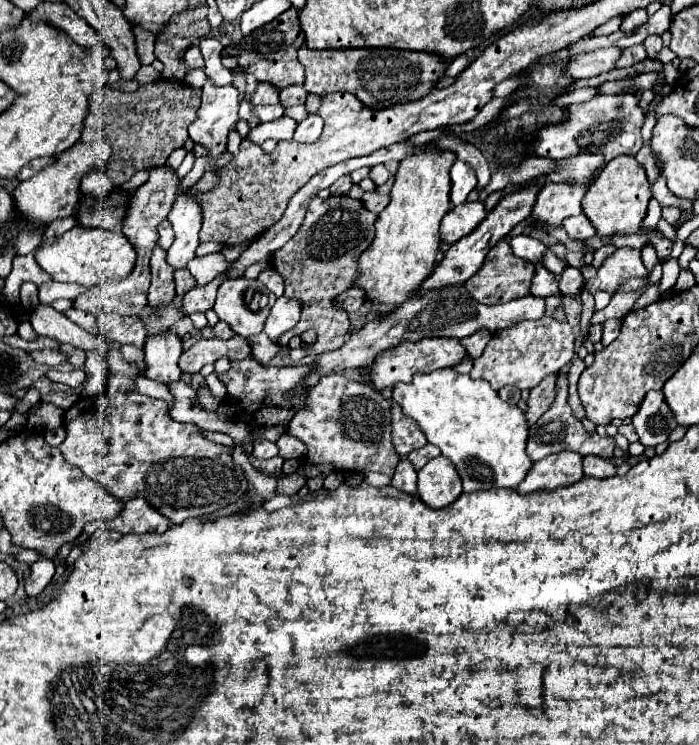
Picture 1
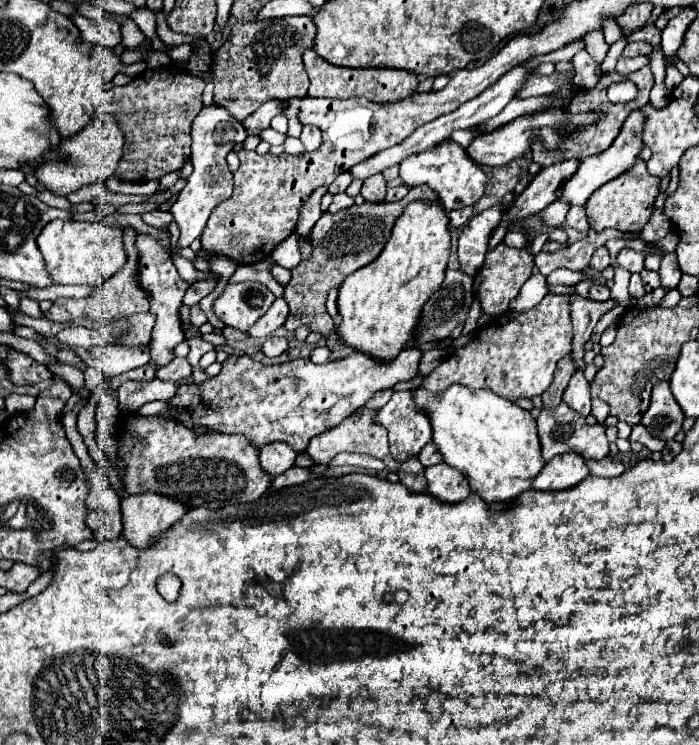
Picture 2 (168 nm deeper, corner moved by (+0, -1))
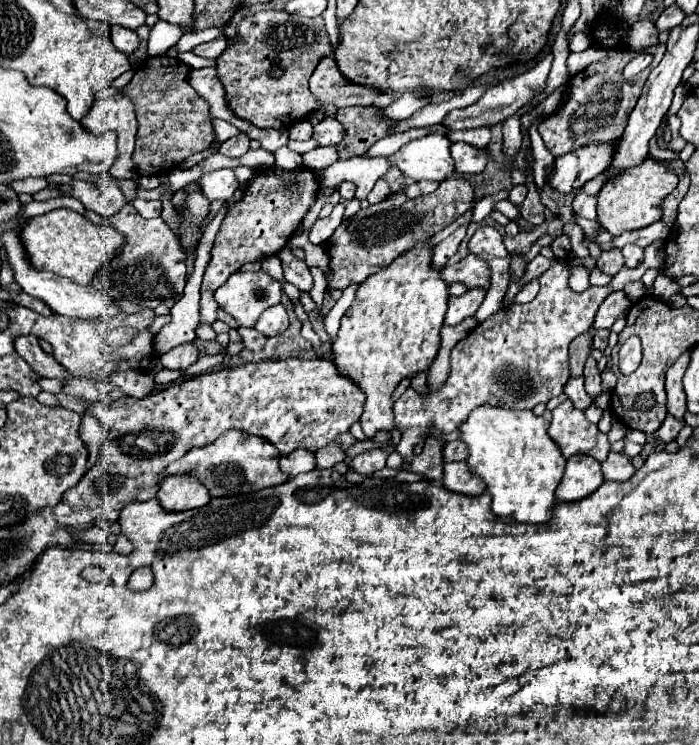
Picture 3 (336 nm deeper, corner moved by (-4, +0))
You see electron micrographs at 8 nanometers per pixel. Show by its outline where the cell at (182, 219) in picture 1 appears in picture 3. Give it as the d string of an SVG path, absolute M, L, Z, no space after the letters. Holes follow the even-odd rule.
M219 169L211 174L203 174L199 178L203 194L213 202L213 200L229 200L235 190L239 188L239 180L233 169Z

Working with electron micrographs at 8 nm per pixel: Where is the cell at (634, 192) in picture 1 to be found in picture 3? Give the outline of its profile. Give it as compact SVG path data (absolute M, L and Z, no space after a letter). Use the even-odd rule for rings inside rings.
M647 158L643 164L629 168L627 172L621 172L619 176L611 178L603 190L599 192L597 200L597 222L607 232L619 236L627 230L639 230L645 228L657 220L661 220L661 202L667 194L671 194L677 188L679 178L667 170L661 162L655 162L653 158Z

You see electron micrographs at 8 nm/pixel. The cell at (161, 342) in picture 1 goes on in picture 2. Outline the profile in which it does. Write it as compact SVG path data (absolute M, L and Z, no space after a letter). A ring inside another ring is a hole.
M139 235L137 247L139 247L139 281L143 283L143 289L147 291L149 299L151 299L151 313L155 315L155 327L153 327L151 341L149 341L149 349L151 349L149 363L155 363L155 369L161 369L167 363L171 363L171 359L175 357L173 349L181 341L185 341L181 319L179 319L179 307L183 305L183 295L191 283L187 283L179 277L171 257L165 253L165 249L153 237Z

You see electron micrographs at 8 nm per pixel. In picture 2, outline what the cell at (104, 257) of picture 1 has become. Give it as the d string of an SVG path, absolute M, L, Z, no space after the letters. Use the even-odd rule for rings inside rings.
M51 221L39 235L37 245L45 259L45 269L53 283L65 281L67 285L99 287L115 275L127 261L119 227L109 227L91 221Z

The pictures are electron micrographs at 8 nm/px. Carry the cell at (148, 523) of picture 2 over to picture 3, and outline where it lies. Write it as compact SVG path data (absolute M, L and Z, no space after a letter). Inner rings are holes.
M195 474L165 476L159 486L157 498L165 510L173 512L201 508L211 500L207 488L203 488L203 484L197 480Z

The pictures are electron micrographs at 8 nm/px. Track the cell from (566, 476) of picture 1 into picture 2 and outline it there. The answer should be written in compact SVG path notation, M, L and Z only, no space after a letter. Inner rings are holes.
M563 453L551 459L533 479L533 489L563 491L575 487L589 475L585 459L579 453Z

